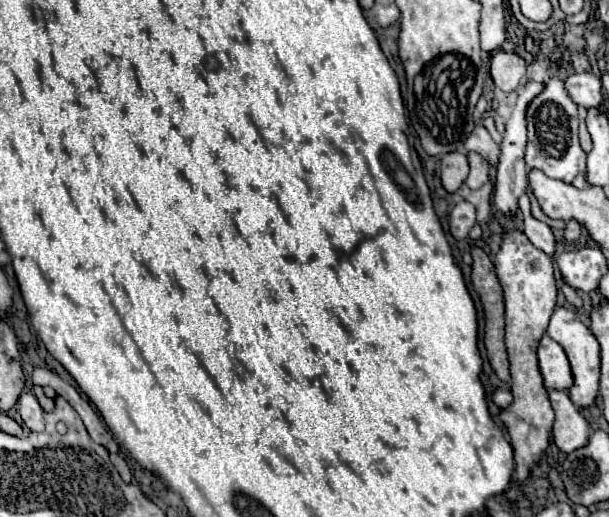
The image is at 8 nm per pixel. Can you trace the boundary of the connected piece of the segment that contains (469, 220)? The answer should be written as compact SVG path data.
M466 200L458 202L454 206L454 210L450 212L450 232L452 232L452 236L458 238L458 240L466 238L474 224L476 224L476 208Z

